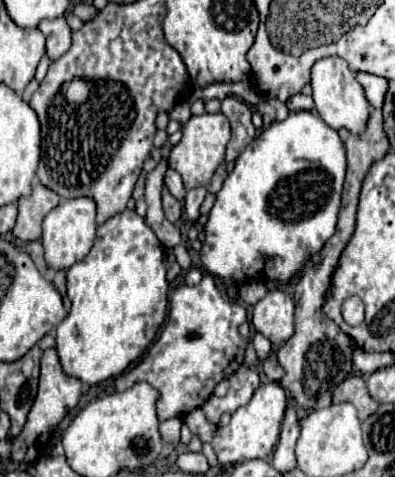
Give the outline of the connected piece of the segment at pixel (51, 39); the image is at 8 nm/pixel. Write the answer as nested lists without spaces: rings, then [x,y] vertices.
[[[58,17],[52,21],[42,21],[38,25],[38,29],[46,37],[46,55],[50,57],[50,61],[56,61],[70,49],[72,33],[70,33],[70,27],[66,25],[64,17]]]

